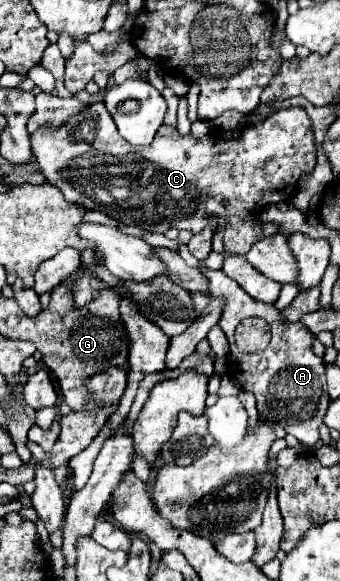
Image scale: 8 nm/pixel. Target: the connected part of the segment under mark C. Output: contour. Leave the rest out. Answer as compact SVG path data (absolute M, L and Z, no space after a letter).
M97 103L89 109L83 109L79 115L73 115L69 123L59 129L41 127L35 131L31 135L31 149L47 183L59 187L67 201L83 203L87 209L103 211L117 221L127 221L127 225L157 233L165 233L169 227L175 227L197 235L207 227L211 217L217 217L217 229L225 229L225 253L231 255L245 255L247 249L255 245L255 239L261 239L257 233L259 227L265 227L263 235L277 233L277 225L261 221L259 215L267 205L291 199L297 191L301 175L311 173L315 167L311 119L303 109L297 107L281 109L255 125L239 127L235 131L219 131L219 137L205 135L203 139L195 139L193 133L181 135L177 125L163 125L151 145L131 147L117 133L117 127L105 105Z

